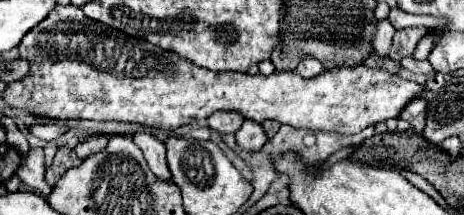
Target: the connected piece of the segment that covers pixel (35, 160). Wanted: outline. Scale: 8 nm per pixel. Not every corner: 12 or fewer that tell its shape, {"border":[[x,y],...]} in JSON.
{"border":[[40,147],[22,155],[16,171],[22,183],[48,195],[46,161]]}

